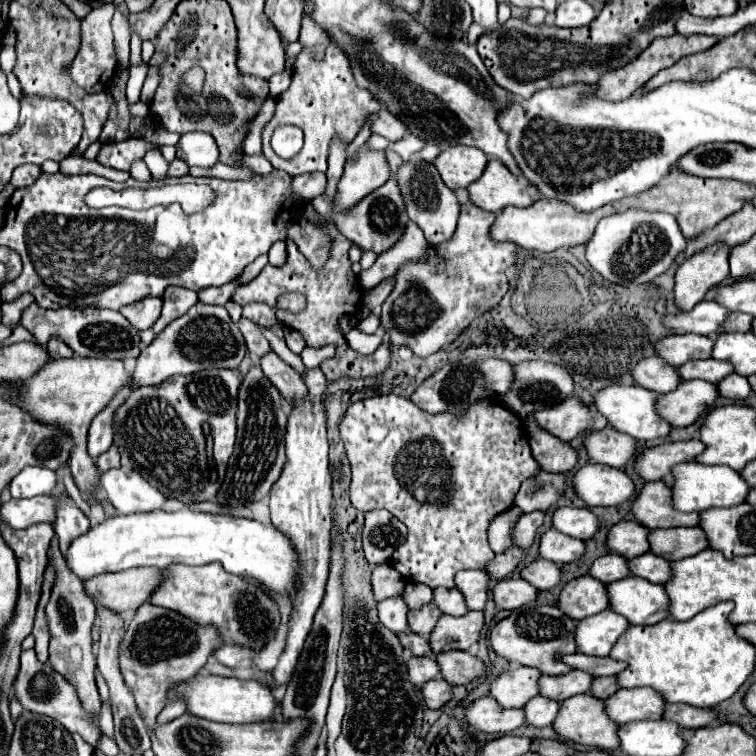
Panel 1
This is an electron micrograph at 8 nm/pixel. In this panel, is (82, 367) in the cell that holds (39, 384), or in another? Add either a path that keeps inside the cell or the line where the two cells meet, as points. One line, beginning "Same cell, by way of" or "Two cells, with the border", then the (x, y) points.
Same cell, by way of (42, 378)

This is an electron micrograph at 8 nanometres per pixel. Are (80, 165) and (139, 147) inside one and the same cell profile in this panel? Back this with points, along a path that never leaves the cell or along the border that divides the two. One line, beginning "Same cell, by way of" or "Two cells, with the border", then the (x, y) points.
Two cells, with the border (97, 159), (101, 164), (103, 164), (103, 166), (116, 168), (120, 171), (130, 171)

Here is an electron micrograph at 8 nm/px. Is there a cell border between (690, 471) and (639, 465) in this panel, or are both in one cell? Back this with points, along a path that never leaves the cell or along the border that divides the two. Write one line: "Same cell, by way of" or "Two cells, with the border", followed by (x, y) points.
Two cells, with the border (670, 483), (672, 481), (672, 467), (675, 467), (677, 464), (680, 463), (695, 461)

